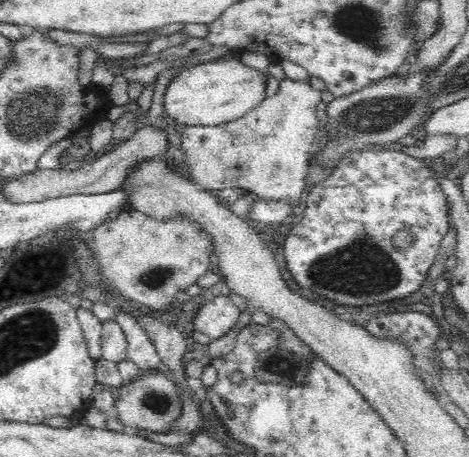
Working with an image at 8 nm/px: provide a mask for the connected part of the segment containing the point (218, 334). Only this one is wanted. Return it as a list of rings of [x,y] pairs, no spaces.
[[[217,296],[199,308],[193,319],[194,330],[215,340],[225,336],[239,320],[239,307],[230,302],[230,296]]]

